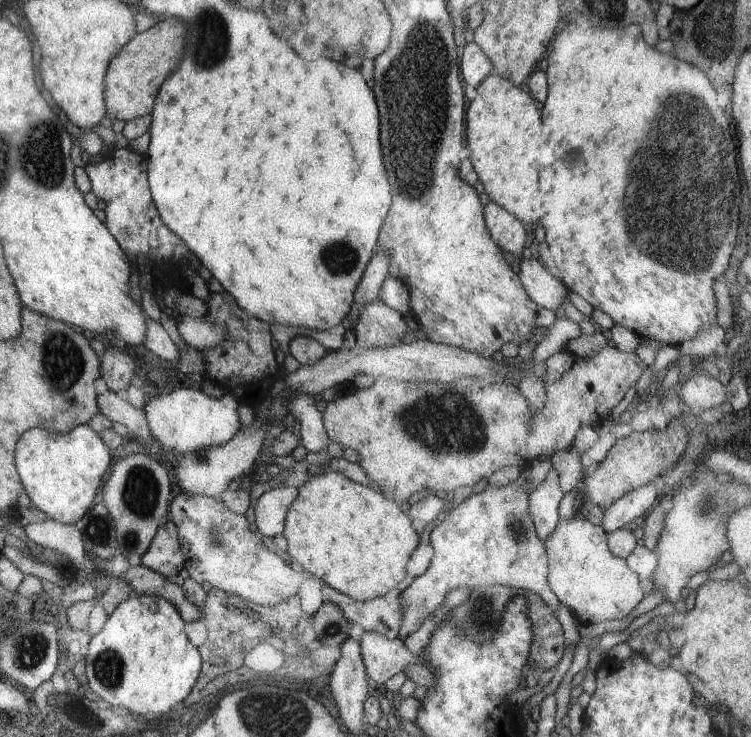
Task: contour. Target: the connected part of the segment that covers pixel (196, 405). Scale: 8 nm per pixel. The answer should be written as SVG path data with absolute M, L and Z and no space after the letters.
M176 388L168 394L151 394L143 412L146 426L150 426L151 434L162 444L161 447L179 455L229 442L241 426L238 408L238 401L231 394L211 398L201 389Z

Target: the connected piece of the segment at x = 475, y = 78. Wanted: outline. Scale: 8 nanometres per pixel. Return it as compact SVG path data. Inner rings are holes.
M476 41L467 42L462 50L462 60L459 64L464 85L477 86L490 74L493 74L493 64L489 56Z

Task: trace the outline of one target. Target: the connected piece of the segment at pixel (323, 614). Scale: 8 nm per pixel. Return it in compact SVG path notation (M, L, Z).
M326 602L314 616L314 632L322 645L341 647L346 638L350 638L350 630L354 624L344 616L342 610L334 602Z

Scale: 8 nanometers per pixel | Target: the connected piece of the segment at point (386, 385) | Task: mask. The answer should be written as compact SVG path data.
M610 346L590 358L580 358L561 349L545 363L547 368L543 384L546 404L540 413L532 414L528 400L516 384L488 384L477 377L461 377L453 382L378 378L370 388L350 387L341 398L327 402L327 408L321 413L323 424L331 442L359 453L359 464L374 482L374 489L384 488L384 494L396 502L412 502L427 493L444 495L454 493L460 487L472 489L500 468L526 468L536 458L566 451L572 446L582 424L593 427L607 421L611 409L649 367L636 352L622 352Z

